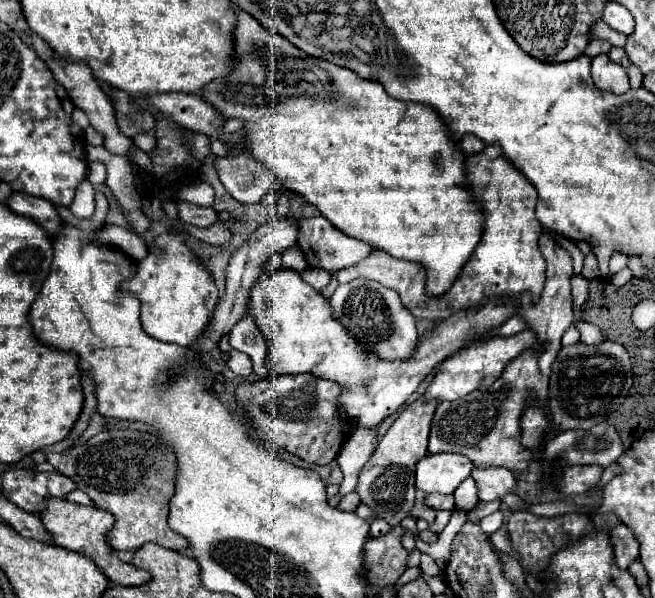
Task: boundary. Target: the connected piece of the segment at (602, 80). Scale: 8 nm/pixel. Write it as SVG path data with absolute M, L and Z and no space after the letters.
M606 54L592 58L592 78L600 90L612 94L624 94L630 90L626 70L620 64L614 64Z

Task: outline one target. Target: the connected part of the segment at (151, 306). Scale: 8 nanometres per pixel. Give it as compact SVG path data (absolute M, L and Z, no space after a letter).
M162 234L154 246L158 252L148 248L148 256L138 260L134 276L120 284L120 290L136 294L140 300L140 320L146 334L162 342L190 346L210 322L212 308L218 302L214 278L180 234Z

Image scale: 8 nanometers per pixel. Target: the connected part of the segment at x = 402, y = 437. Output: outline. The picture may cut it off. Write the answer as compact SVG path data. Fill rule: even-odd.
M418 398L410 406L406 406L388 428L388 432L382 436L366 466L360 470L356 492L360 494L362 502L370 506L378 516L382 516L390 526L398 526L400 520L406 518L414 506L414 472L418 460L428 454L428 432L436 406L438 400L426 398Z

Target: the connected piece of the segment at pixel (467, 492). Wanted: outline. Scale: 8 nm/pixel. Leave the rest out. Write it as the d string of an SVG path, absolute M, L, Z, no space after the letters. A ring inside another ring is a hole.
M466 478L454 492L456 498L456 508L458 510L472 510L478 504L478 490L476 490L476 482L472 478Z

